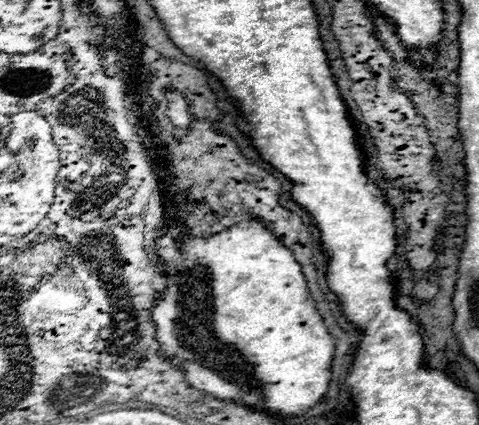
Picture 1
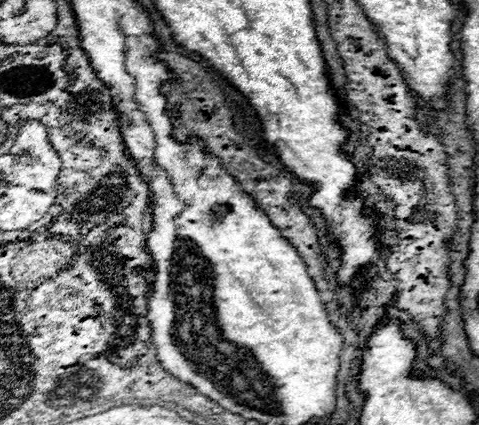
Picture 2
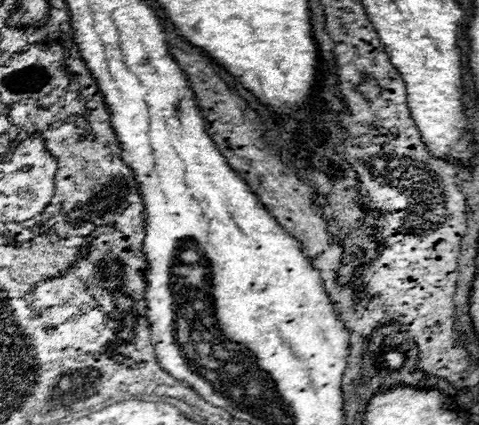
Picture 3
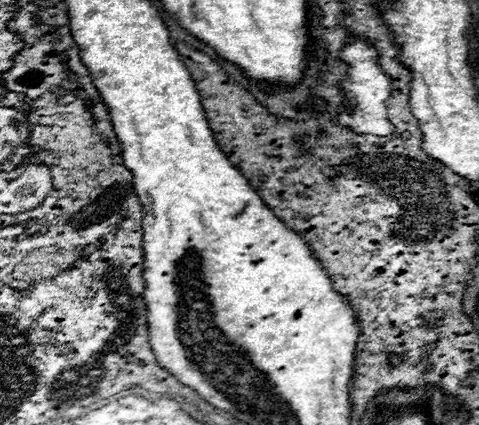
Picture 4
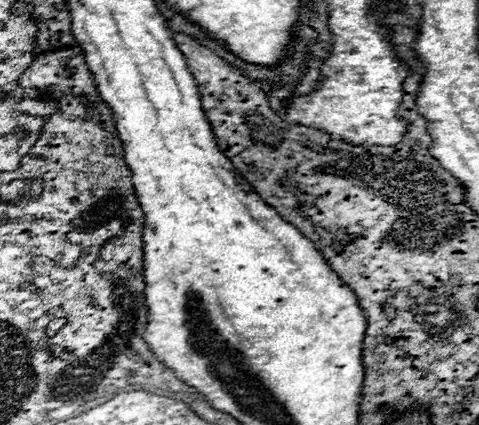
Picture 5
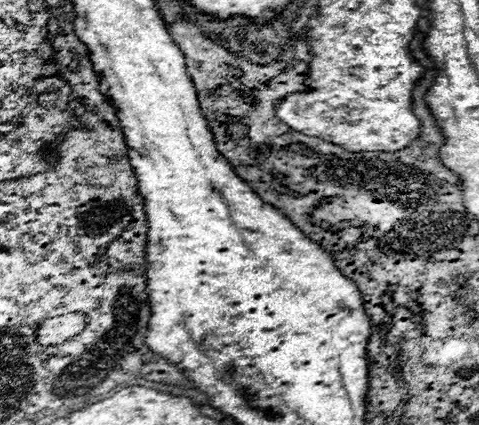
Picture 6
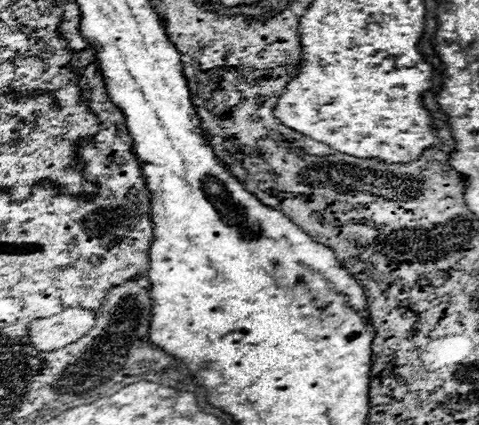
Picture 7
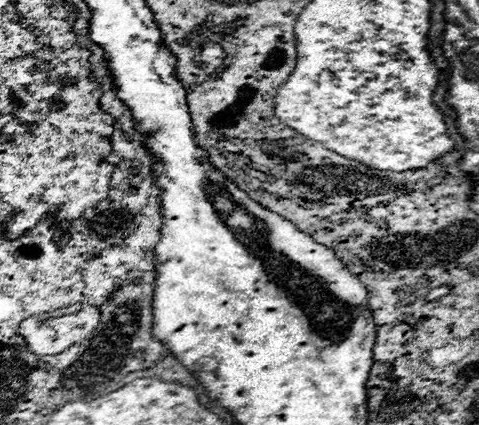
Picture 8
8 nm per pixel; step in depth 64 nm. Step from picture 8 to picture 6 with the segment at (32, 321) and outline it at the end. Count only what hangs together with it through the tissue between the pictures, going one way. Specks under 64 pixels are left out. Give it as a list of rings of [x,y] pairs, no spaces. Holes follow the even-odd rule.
[[[62,314],[56,318],[48,318],[38,328],[38,340],[42,346],[54,346],[80,334],[84,326],[86,320],[82,314]]]

